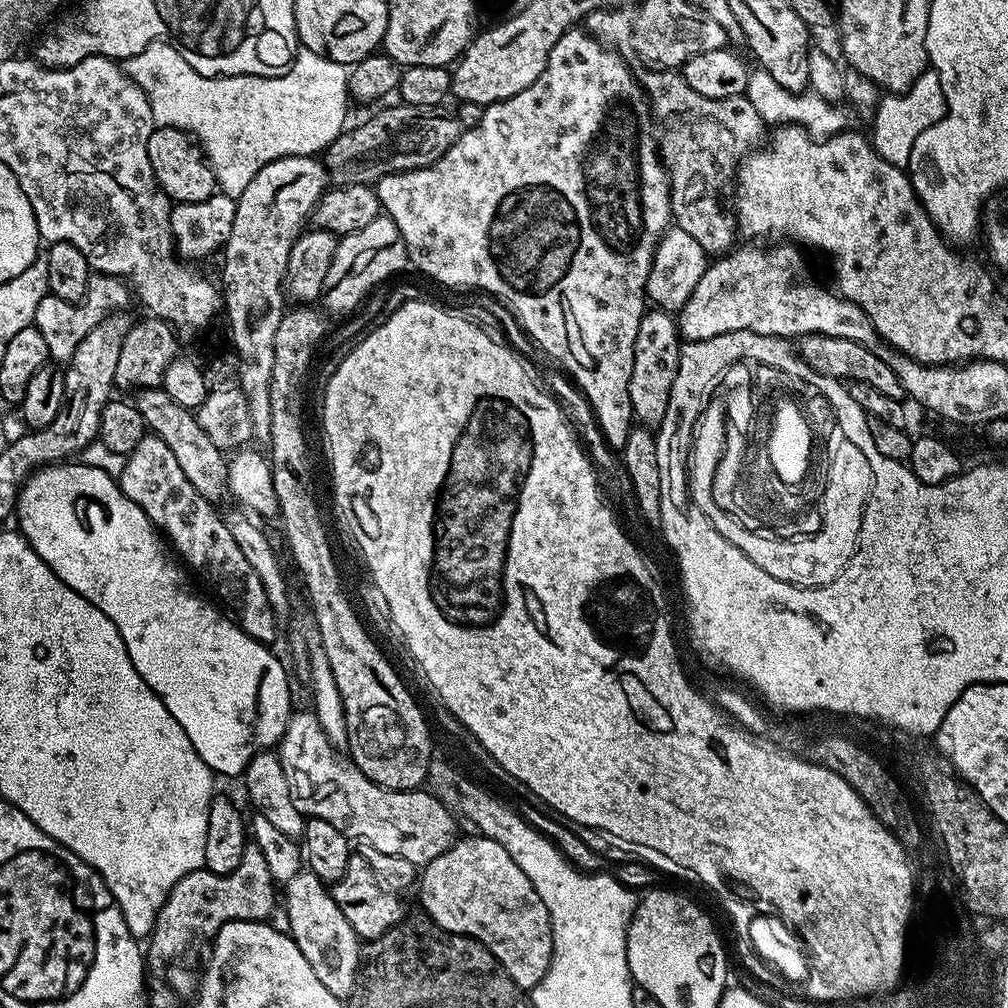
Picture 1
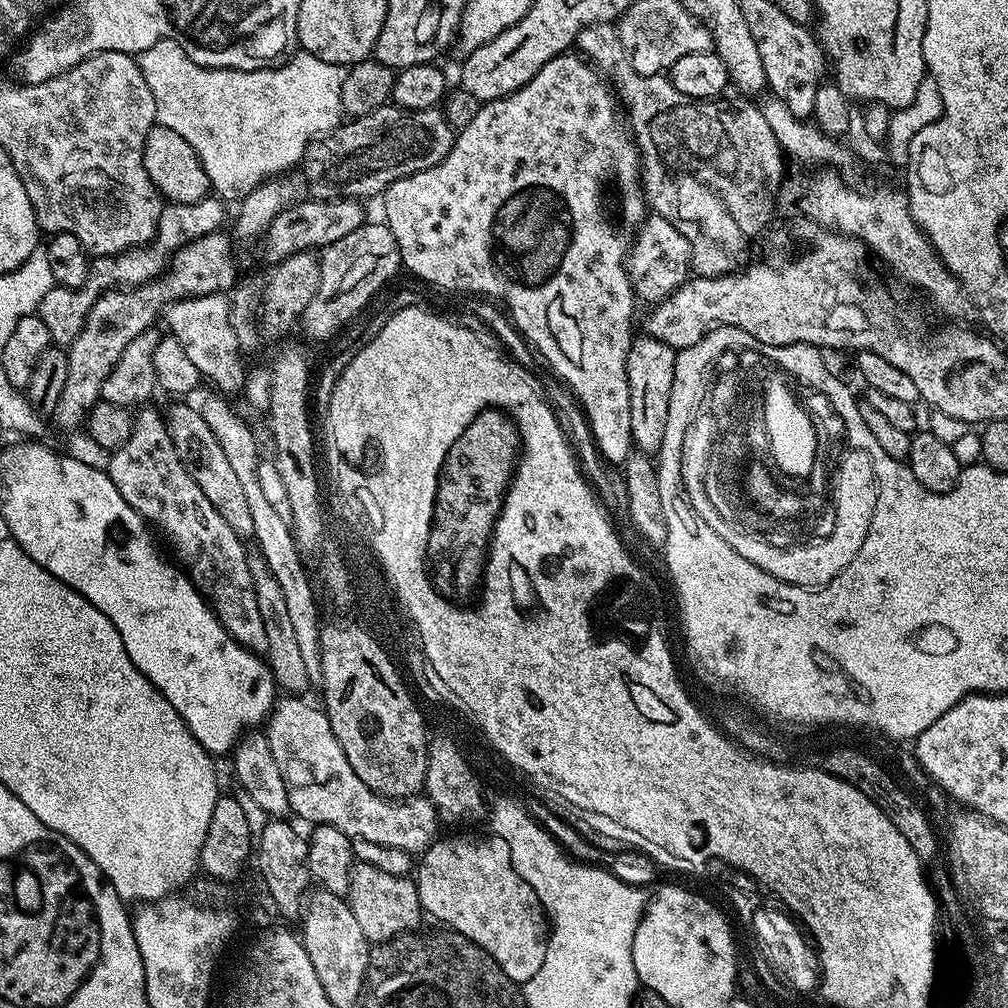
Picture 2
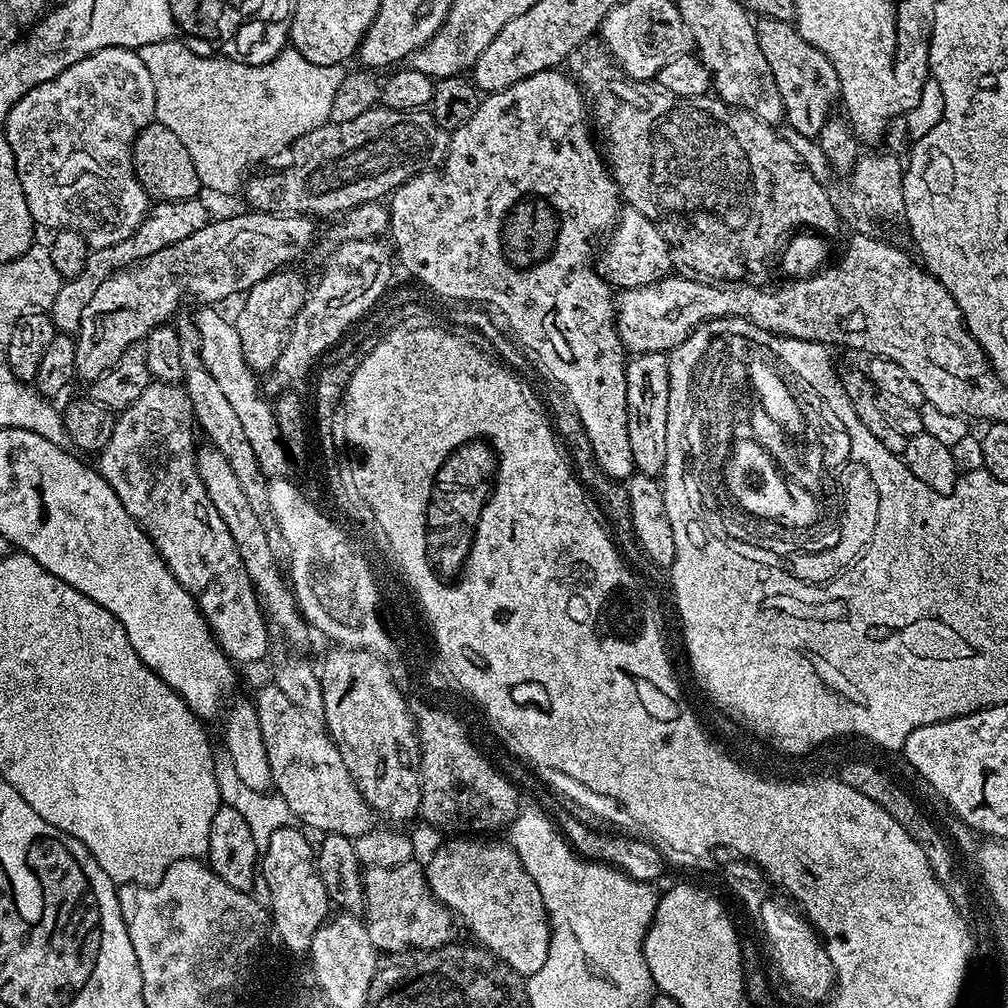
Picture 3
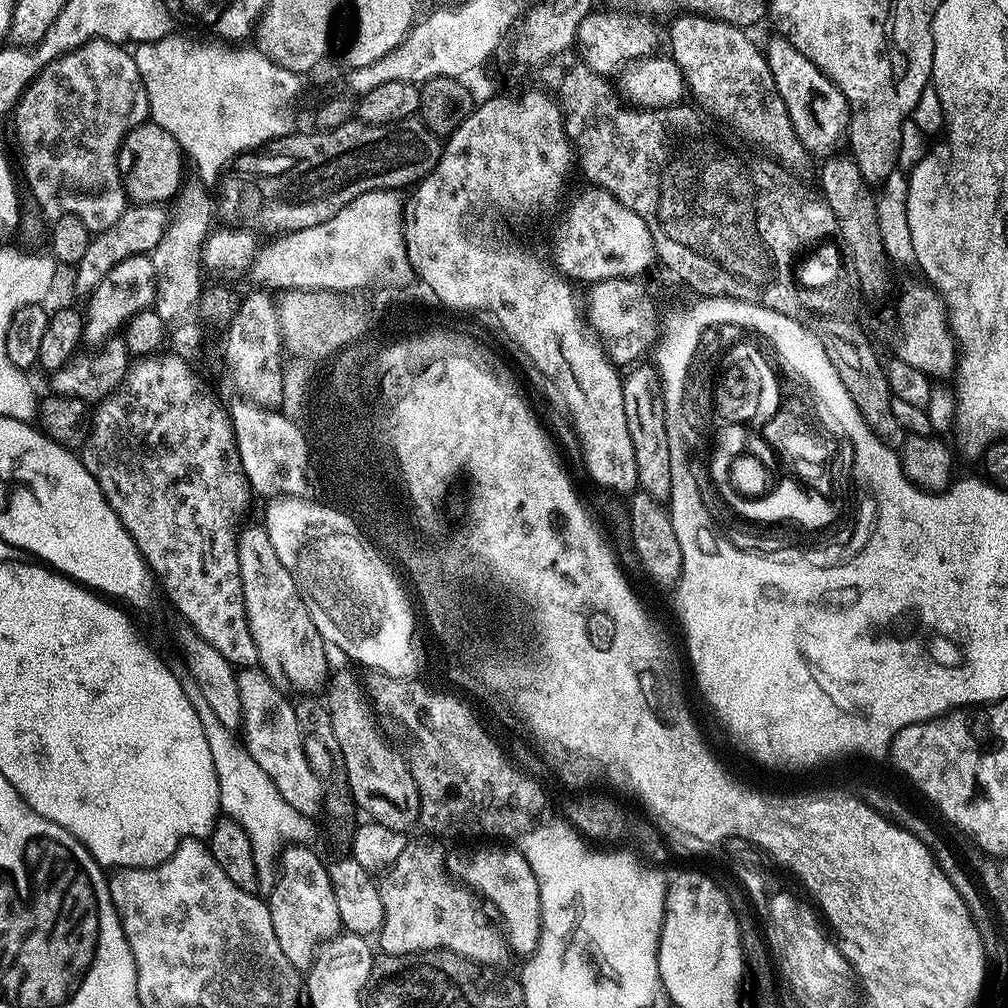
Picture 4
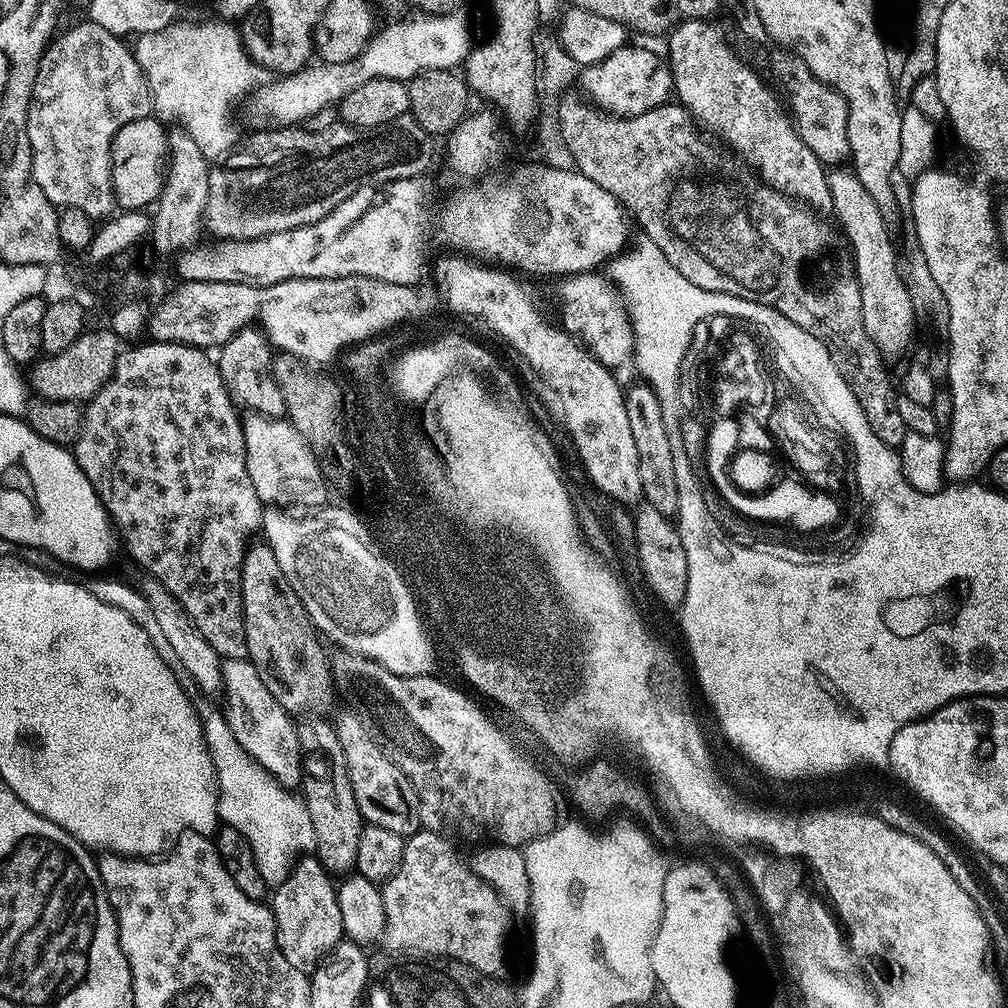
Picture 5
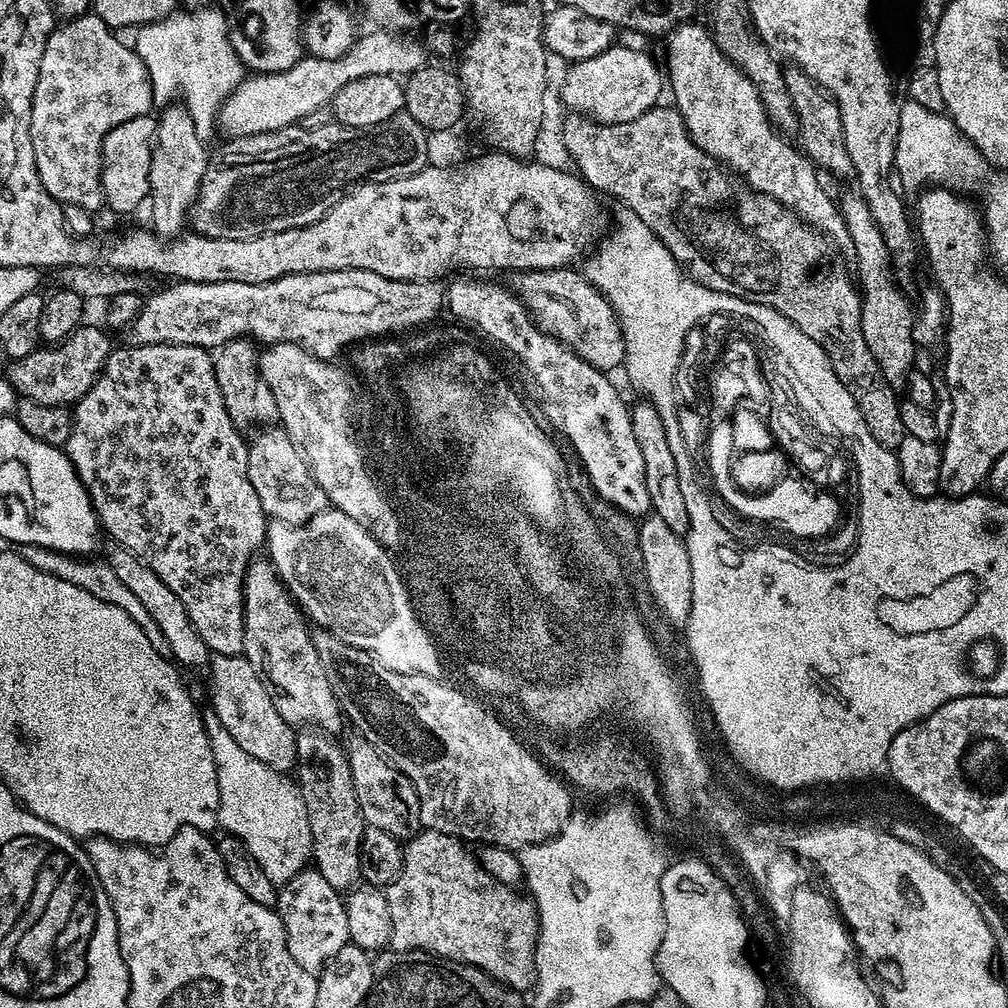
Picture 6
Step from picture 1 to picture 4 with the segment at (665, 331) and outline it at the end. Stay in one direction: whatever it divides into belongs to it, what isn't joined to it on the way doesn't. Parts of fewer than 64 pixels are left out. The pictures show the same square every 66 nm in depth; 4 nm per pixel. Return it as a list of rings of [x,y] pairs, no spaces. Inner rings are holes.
[[[637,363],[627,369],[623,377],[624,393],[622,402],[626,406],[626,426],[630,426],[630,442],[634,442],[634,463],[638,466],[636,479],[639,491],[657,498],[667,497],[672,483],[670,482],[670,446],[666,446],[666,410],[662,398],[662,382],[651,363]]]

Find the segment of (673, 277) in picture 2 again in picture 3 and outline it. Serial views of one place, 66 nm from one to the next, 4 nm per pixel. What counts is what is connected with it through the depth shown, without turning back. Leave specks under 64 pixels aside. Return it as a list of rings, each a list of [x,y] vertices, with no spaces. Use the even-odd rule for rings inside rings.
[[[625,207],[618,217],[614,231],[608,238],[604,253],[601,256],[599,253],[598,264],[604,279],[615,285],[617,289],[650,286],[663,280],[673,271],[672,250],[668,247],[666,238],[656,227],[656,223],[638,210]]]

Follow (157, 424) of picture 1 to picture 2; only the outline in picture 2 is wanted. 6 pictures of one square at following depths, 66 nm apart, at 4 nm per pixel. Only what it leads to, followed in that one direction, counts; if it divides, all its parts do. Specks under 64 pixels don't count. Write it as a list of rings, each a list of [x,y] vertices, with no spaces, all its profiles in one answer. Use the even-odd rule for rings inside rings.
[[[187,402],[170,405],[168,412],[166,411],[166,423],[170,438],[174,442],[176,456],[184,464],[190,478],[198,482],[198,490],[206,494],[210,506],[214,506],[214,510],[222,514],[226,526],[230,526],[236,536],[251,537],[254,530],[254,518],[250,518],[250,505],[246,503],[246,493],[242,490],[238,477],[234,475],[234,469],[230,466],[230,461],[226,459],[226,453],[222,451],[218,438],[214,438],[214,430],[206,426],[206,422],[195,410],[190,410]]]

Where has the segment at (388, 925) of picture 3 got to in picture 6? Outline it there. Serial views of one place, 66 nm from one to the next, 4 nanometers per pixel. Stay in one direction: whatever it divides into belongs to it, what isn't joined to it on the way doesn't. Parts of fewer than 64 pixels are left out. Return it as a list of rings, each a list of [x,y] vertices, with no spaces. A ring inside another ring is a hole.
[[[427,830],[420,831],[412,840],[407,841],[404,848],[402,870],[398,874],[398,878],[394,878],[394,882],[388,885],[386,889],[388,905],[390,906],[390,926],[392,927],[391,951],[427,954],[438,956],[442,960],[456,960],[460,964],[469,964],[475,968],[480,968],[487,976],[500,981],[506,988],[521,994],[527,993],[536,983],[536,942],[540,939],[540,915],[536,913],[535,903],[527,895],[524,895],[525,897],[519,896],[515,887],[495,880],[480,864],[479,859],[475,855],[471,856],[464,848],[467,848],[465,841],[457,840],[455,836]]]

